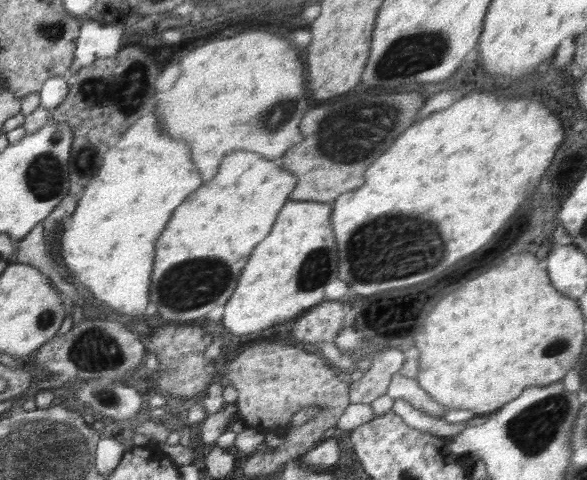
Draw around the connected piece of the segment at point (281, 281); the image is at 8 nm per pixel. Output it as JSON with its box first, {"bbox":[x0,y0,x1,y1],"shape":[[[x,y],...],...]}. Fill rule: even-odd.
{"bbox":[223,200,339,335],"shape":[[[288,200],[273,235],[257,245],[237,295],[224,305],[223,325],[233,335],[247,335],[251,331],[267,329],[275,323],[285,323],[300,317],[309,307],[325,299],[325,283],[338,278],[339,251],[332,224],[332,204],[328,202]]]}

